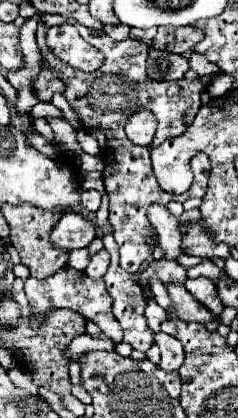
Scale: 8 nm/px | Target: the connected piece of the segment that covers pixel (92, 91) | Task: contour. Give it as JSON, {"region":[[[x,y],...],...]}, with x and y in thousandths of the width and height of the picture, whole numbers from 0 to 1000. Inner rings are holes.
{"region":[[[303,50],[303,60],[336,74],[336,84],[420,117],[445,132],[437,156],[395,170],[395,175],[353,175],[328,170],[269,146],[227,156],[244,175],[261,179],[277,199],[269,232],[303,251],[303,261],[412,261],[412,304],[370,309],[370,318],[412,333],[420,356],[429,356],[429,380],[445,385],[437,404],[437,443],[462,481],[462,533],[479,543],[479,572],[504,591],[504,639],[538,653],[580,653],[605,634],[605,624],[639,610],[639,591],[613,586],[605,557],[630,543],[630,529],[613,519],[613,500],[639,486],[706,490],[714,481],[756,481],[773,486],[798,471],[857,471],[866,443],[874,443],[874,419],[882,419],[882,385],[874,371],[832,366],[798,390],[815,409],[815,438],[773,467],[723,467],[672,452],[639,395],[630,395],[630,356],[622,352],[580,352],[563,347],[529,318],[521,318],[521,294],[546,270],[613,256],[655,275],[664,289],[664,313],[647,323],[639,347],[689,342],[706,328],[748,328],[765,323],[798,294],[815,289],[832,261],[840,261],[840,227],[857,213],[891,199],[891,184],[832,184],[815,194],[756,189],[756,194],[630,194],[605,165],[613,132],[622,132],[622,108],[605,98],[571,93],[521,93],[521,98],[471,98],[437,74],[420,69],[361,69],[328,50]]]}

